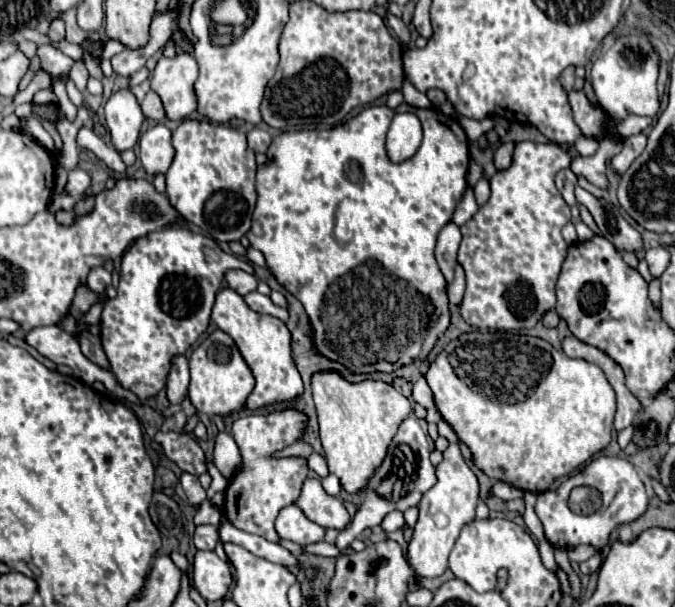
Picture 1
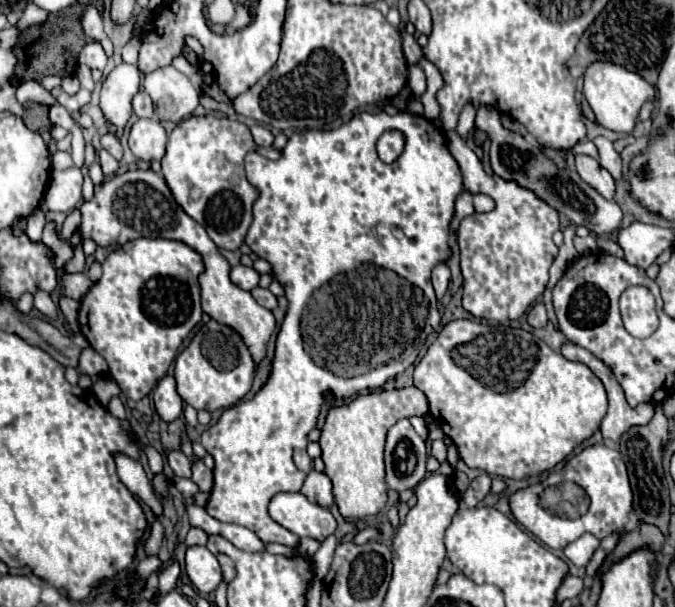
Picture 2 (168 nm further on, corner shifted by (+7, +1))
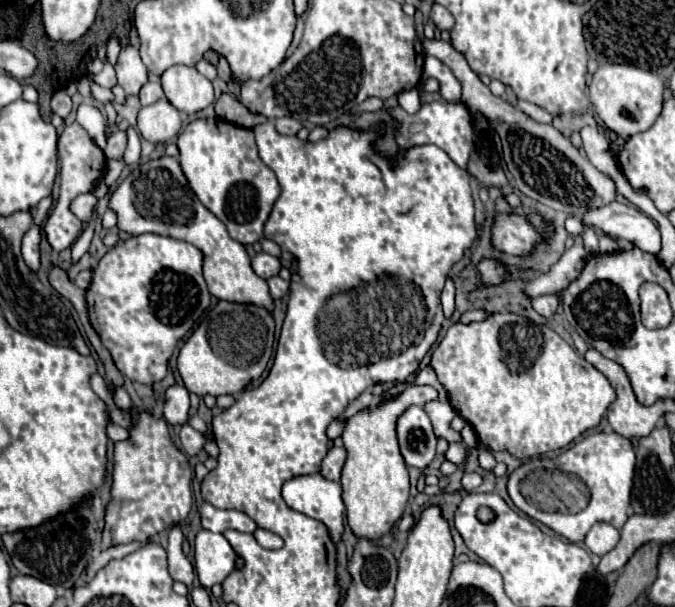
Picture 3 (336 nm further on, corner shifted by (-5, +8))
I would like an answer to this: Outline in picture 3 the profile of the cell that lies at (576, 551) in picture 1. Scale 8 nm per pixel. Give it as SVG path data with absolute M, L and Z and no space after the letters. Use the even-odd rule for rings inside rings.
M596 523L584 537L584 545L596 555L606 555L616 547L618 539L620 539L618 529L614 529L608 523Z

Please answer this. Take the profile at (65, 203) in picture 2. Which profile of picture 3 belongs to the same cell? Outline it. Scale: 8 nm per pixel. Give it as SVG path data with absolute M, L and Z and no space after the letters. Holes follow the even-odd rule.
M82 193L82 195L78 195L78 197L72 201L70 209L72 209L72 213L74 213L78 219L88 221L88 219L92 219L92 217L96 215L96 213L94 213L94 205L96 205L96 197L94 197L92 193Z

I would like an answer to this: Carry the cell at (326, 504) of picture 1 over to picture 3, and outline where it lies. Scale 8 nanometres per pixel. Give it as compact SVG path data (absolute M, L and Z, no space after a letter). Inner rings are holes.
M332 447L328 451L328 455L324 457L324 461L322 461L320 475L330 479L330 481L340 481L340 473L342 473L344 461L346 461L346 451L342 447Z

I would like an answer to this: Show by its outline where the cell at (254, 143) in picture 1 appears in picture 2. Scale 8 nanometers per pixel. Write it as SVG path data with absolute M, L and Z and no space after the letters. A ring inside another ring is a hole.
M252 126L250 130L252 130L252 136L254 136L256 146L264 146L264 148L272 146L272 142L274 142L274 134L272 134L268 128L264 128L264 126Z

